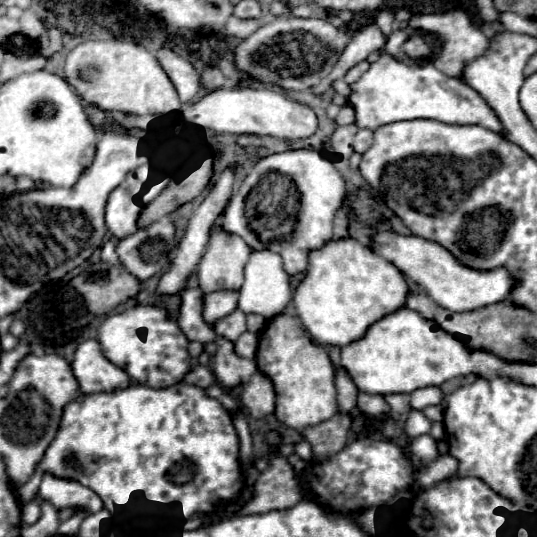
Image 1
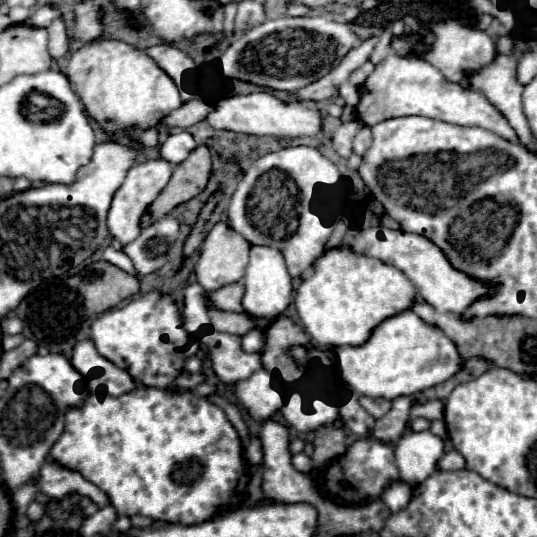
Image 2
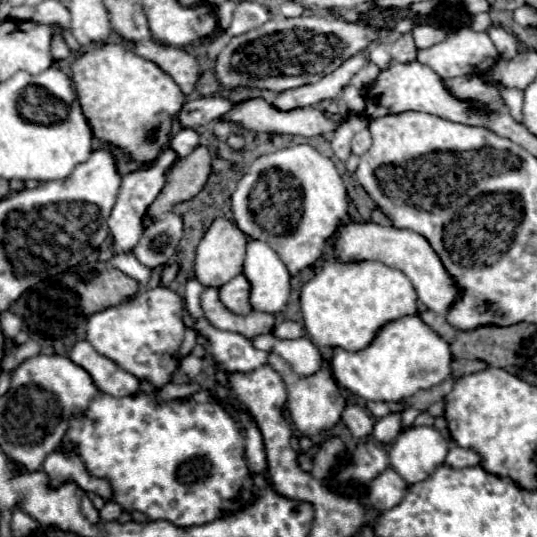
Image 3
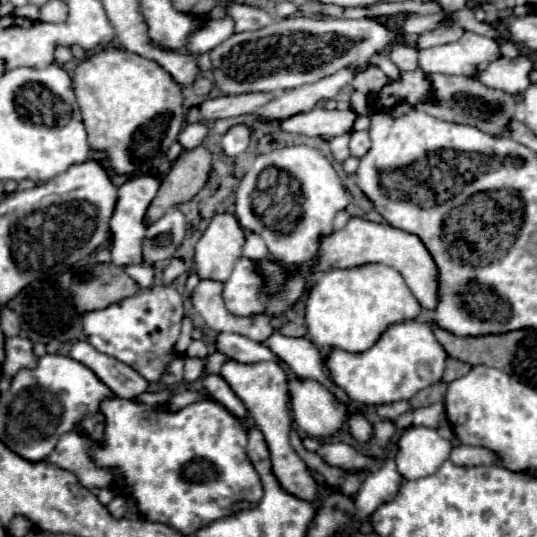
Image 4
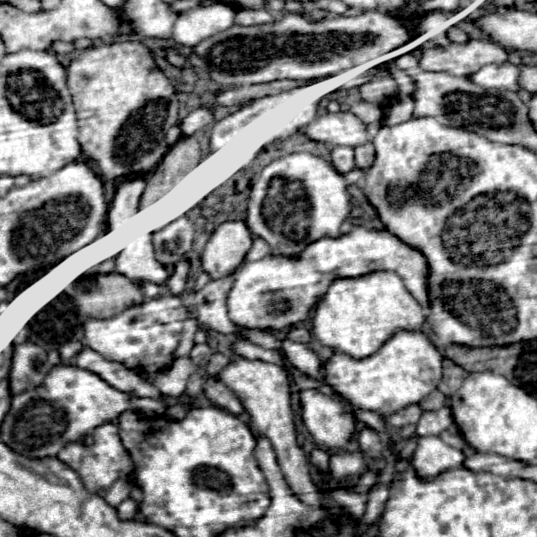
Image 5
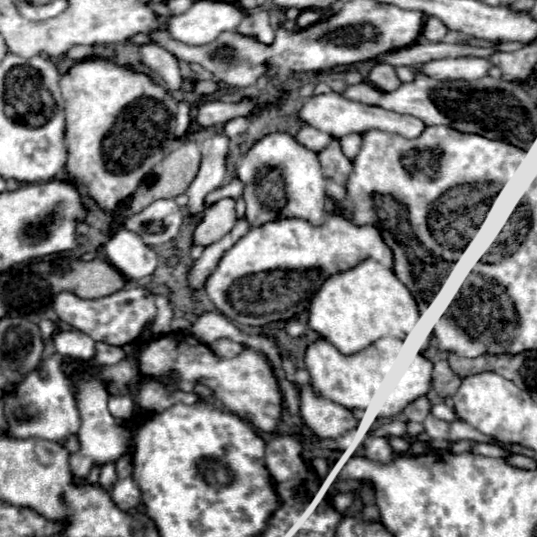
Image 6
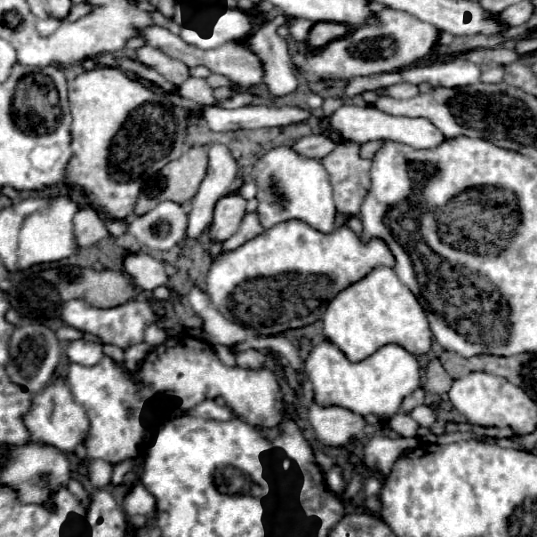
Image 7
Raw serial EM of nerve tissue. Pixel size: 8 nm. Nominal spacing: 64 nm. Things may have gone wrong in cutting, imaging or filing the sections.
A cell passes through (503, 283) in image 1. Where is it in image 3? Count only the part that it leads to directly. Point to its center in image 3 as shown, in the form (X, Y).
(404, 249)

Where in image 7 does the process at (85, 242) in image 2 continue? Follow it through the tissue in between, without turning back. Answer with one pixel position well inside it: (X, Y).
(34, 231)

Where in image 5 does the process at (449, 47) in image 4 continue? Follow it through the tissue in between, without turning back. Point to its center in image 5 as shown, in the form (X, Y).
(461, 60)

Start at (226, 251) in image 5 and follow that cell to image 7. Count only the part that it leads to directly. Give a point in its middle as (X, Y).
(230, 210)

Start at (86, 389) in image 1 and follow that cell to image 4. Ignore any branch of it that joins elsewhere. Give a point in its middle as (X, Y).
(126, 383)

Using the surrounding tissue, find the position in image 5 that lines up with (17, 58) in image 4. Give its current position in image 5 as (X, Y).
(9, 48)

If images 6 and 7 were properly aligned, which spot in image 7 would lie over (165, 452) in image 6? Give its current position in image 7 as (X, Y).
(175, 460)

